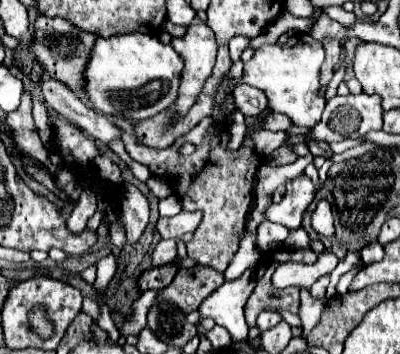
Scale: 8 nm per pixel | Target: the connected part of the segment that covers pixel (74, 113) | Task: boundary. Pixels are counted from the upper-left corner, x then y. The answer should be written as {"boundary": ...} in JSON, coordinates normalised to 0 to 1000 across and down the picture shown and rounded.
{"boundary":[[[113,198],[98,220],[98,243],[118,299],[193,362],[203,362],[213,379],[253,401],[273,401],[303,384],[303,367],[288,356],[288,345],[268,339],[268,328],[248,328],[233,305],[218,299],[218,288],[208,288],[188,260],[178,260],[178,249],[168,249],[153,226],[128,220]]]}

